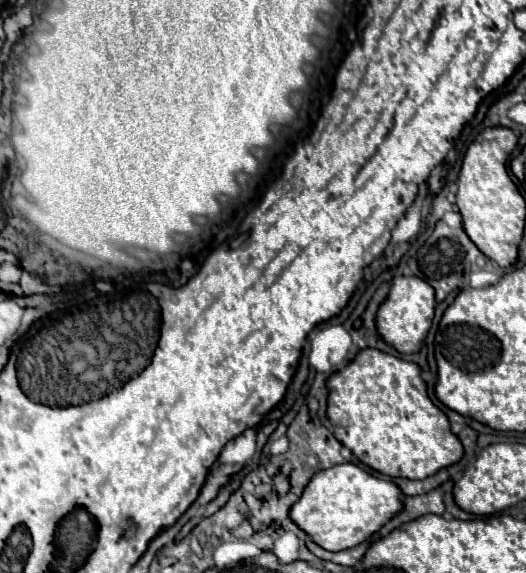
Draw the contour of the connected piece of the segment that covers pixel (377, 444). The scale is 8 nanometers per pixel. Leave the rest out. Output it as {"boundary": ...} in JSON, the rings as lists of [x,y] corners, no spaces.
{"boundary":[[[362,349],[354,361],[328,379],[328,389],[328,421],[334,427],[334,437],[368,467],[390,477],[426,479],[462,459],[464,447],[452,433],[448,417],[428,397],[426,383],[422,381],[420,367],[416,363],[398,359],[378,349]]]}

